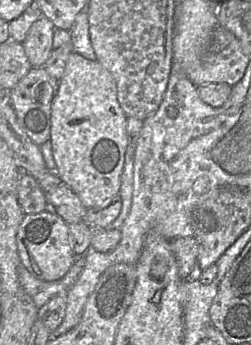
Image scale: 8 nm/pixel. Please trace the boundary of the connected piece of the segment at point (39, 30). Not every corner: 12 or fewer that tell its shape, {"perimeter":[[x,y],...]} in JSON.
{"perimeter":[[45,16],[31,25],[22,45],[32,68],[53,50],[54,24]]}

